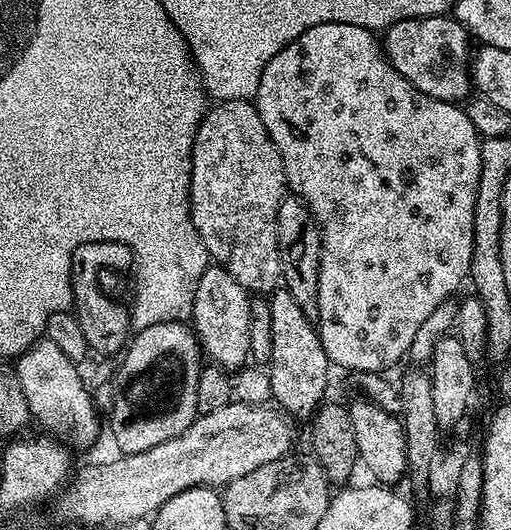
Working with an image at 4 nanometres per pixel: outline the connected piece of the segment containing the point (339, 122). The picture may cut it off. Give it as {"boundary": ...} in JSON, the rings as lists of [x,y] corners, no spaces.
{"boundary":[[[317,24],[313,28],[309,28],[305,32],[301,32],[301,36],[297,36],[297,40],[293,40],[289,44],[285,44],[285,48],[281,48],[281,52],[277,52],[277,56],[273,56],[273,60],[269,60],[269,64],[265,64],[265,68],[261,72],[261,84],[257,88],[253,99],[255,107],[259,109],[261,120],[265,124],[267,134],[273,140],[273,144],[279,150],[279,155],[283,161],[283,170],[287,174],[287,185],[290,193],[294,197],[302,200],[306,206],[311,209],[311,215],[315,218],[315,223],[319,225],[319,232],[323,247],[319,253],[319,279],[317,280],[317,329],[319,339],[325,348],[325,356],[331,361],[332,367],[340,366],[343,370],[354,372],[356,370],[373,370],[376,372],[387,372],[387,369],[398,360],[399,357],[406,355],[410,351],[413,344],[413,336],[417,336],[417,328],[421,328],[421,324],[425,324],[425,319],[431,315],[433,308],[437,308],[442,302],[448,301],[452,297],[451,293],[458,288],[462,282],[471,273],[471,261],[473,260],[473,204],[477,196],[477,180],[481,176],[481,148],[479,143],[481,137],[477,128],[473,126],[462,105],[454,102],[446,102],[445,100],[437,100],[433,96],[425,96],[417,88],[413,88],[413,84],[409,84],[409,80],[405,80],[405,76],[401,76],[401,72],[397,72],[389,64],[386,54],[381,49],[381,42],[372,31],[361,28],[357,24]]]}

